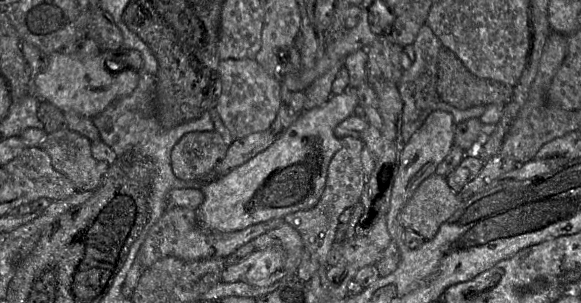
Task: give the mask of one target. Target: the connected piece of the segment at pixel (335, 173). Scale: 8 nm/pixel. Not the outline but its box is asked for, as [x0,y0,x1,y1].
[284,136,367,283]

